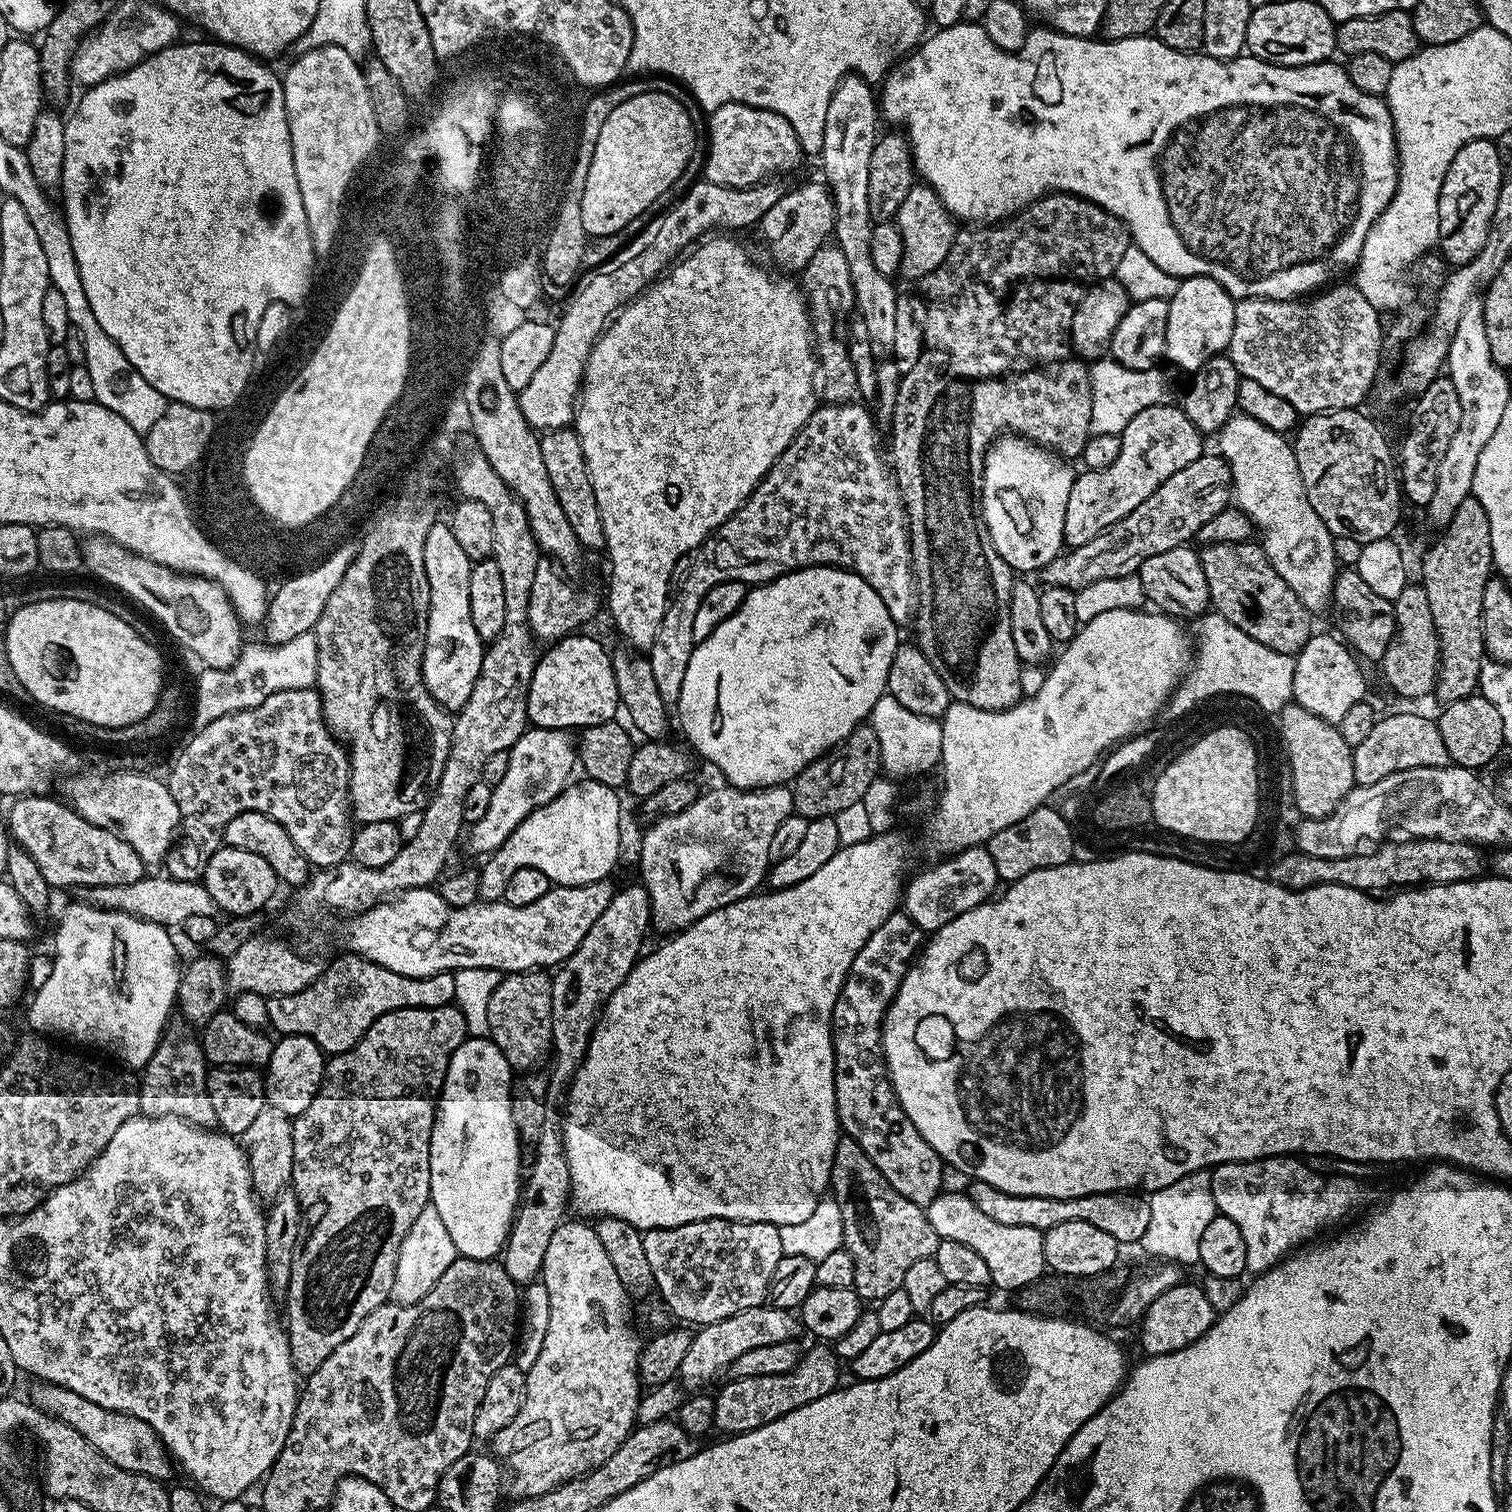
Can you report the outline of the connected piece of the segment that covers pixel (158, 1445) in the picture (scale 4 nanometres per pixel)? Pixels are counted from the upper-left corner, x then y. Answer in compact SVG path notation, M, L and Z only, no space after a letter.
M40 1382L35 1386L37 1388L30 1395L30 1400L36 1405L36 1409L78 1430L78 1434L82 1434L82 1438L86 1438L86 1442L90 1442L90 1446L94 1446L94 1450L102 1454L102 1458L110 1458L110 1462L114 1462L114 1466L122 1466L122 1470L146 1474L161 1482L168 1482L171 1478L174 1461L158 1434L146 1422L142 1422L142 1418L106 1410L98 1406L98 1402L90 1402L74 1394L74 1390L66 1390L57 1384Z

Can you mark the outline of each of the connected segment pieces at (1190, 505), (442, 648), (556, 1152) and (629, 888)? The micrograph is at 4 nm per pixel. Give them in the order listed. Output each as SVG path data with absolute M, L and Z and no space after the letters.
M1201 454L1194 462L1190 462L1190 466L1182 466L1182 470L1178 470L1167 478L1166 482L1162 482L1162 486L1158 486L1158 490L1154 490L1154 494L1150 494L1150 498L1146 498L1142 506L1134 506L1134 510L1130 510L1126 518L1122 518L1117 524L1098 534L1098 538L1054 557L1045 568L1040 569L1039 579L1044 579L1043 583L1049 588L1062 586L1079 590L1106 578L1135 576L1139 573L1142 562L1146 562L1146 558L1154 558L1154 554L1162 554L1165 550L1185 547L1195 537L1196 532L1202 530L1202 526L1206 526L1206 522L1210 522L1214 514L1229 507L1233 499L1230 466L1224 461L1223 456L1208 455Z
M437 522L430 526L430 534L426 534L424 565L430 582L430 610L422 674L430 694L439 704L449 710L459 710L466 698L470 698L470 690L474 690L486 647L485 641L478 638L478 630L474 630L474 622L470 622L470 570L473 561L468 560L462 546L454 542L451 527Z
M549 1122L542 1126L542 1134L534 1146L536 1157L532 1160L532 1173L527 1173L522 1184L520 1203L516 1215L512 1217L512 1227L508 1229L508 1240L502 1249L502 1263L506 1274L518 1286L527 1286L539 1277L542 1258L554 1230L566 1219L564 1210L570 1206L572 1179L564 1153L564 1138L559 1123Z
M643 883L628 884L624 889L613 891L610 906L586 930L586 938L570 954L570 958L555 969L552 981L552 1072L548 1085L549 1105L561 1103L574 1074L588 1054L588 1043L604 1004L626 982L630 970L642 955L640 947L644 935L650 932L652 899Z

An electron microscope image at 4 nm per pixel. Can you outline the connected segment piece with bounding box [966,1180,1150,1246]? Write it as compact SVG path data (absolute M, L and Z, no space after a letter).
M972 1180L969 1185L966 1195L974 1202L974 1206L978 1206L982 1214L994 1218L994 1222L1002 1222L1002 1226L1030 1226L1034 1230L1046 1233L1062 1222L1090 1222L1090 1226L1106 1230L1106 1234L1112 1235L1121 1246L1136 1246L1139 1245L1142 1234L1146 1234L1146 1225L1150 1223L1148 1201L1136 1190L1099 1192L1078 1198L1042 1198L1006 1194L1006 1190L998 1190L998 1186L990 1186L990 1182L981 1180Z

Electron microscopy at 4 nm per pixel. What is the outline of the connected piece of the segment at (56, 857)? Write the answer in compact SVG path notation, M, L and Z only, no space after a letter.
M29 794L11 801L6 827L11 839L38 862L42 878L53 889L94 886L126 886L146 875L146 865L111 827L103 828L88 822L63 799L51 800L48 794Z

